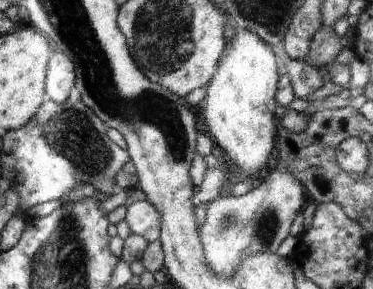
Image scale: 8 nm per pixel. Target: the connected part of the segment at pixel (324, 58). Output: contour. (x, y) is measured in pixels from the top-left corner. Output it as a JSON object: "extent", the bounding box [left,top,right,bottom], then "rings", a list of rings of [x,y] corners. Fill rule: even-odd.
{"extent":[305,24,342,68],"rings":[[[323,24],[313,36],[311,49],[305,61],[318,68],[332,64],[342,50],[340,37],[332,26]]]}

